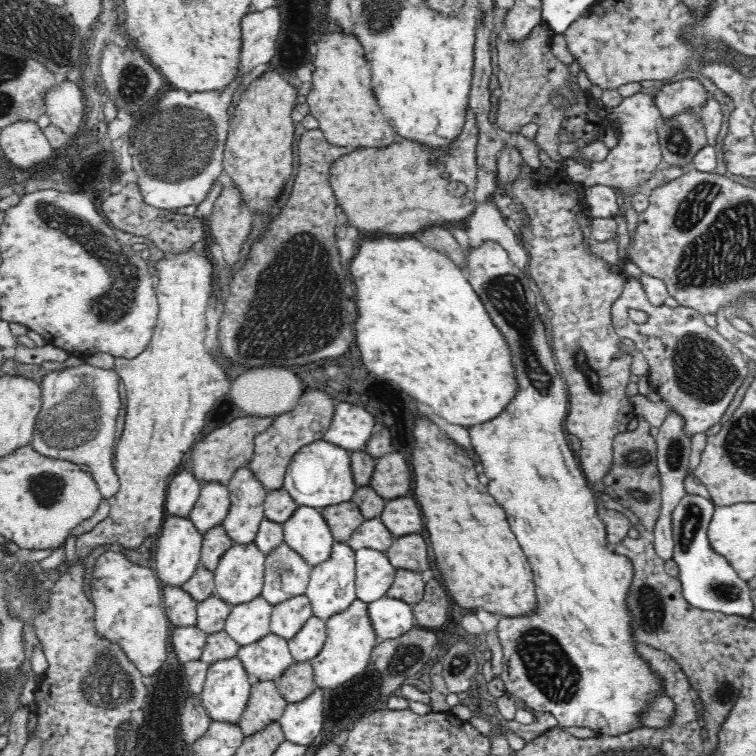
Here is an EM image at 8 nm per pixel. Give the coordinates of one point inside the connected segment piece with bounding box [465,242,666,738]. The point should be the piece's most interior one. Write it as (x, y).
(574, 655)

